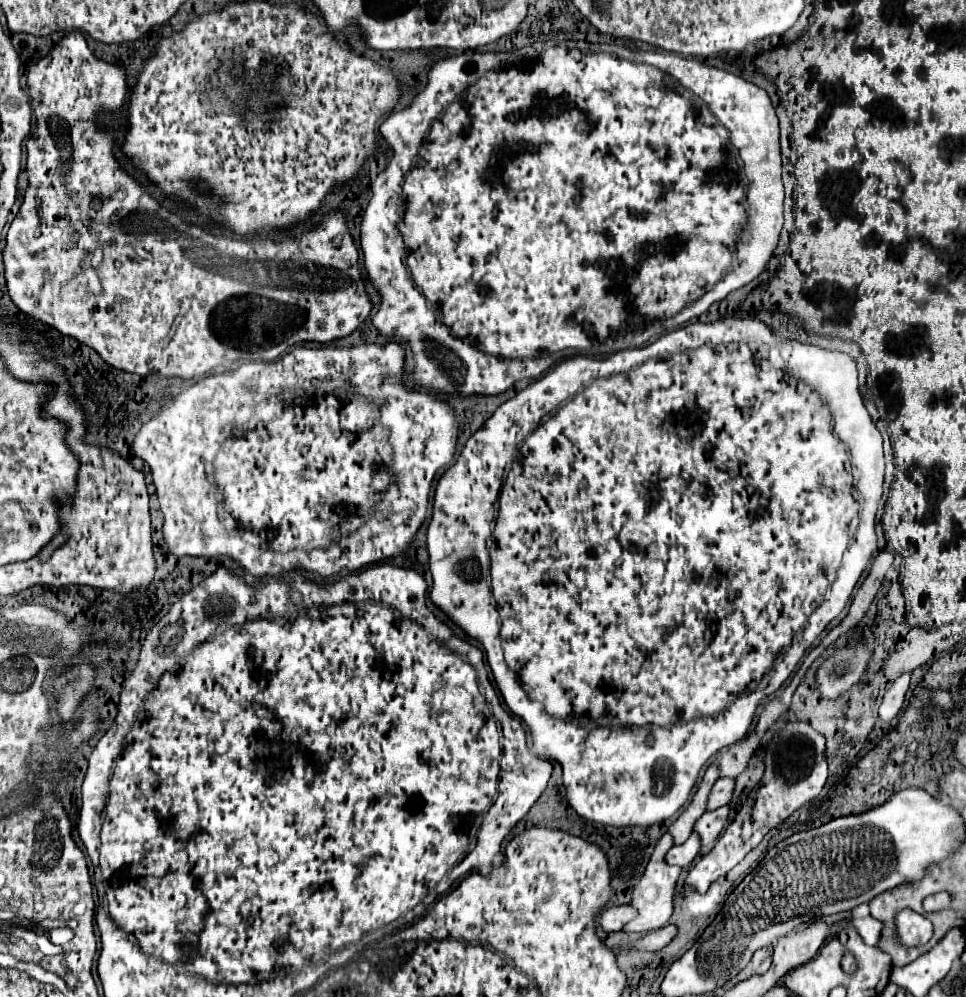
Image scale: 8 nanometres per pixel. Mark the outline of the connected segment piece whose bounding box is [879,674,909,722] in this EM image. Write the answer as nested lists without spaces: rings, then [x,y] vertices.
[[[903,674],[893,682],[893,686],[889,688],[889,692],[885,694],[885,698],[883,698],[881,706],[879,706],[879,718],[881,720],[889,722],[899,714],[899,710],[901,710],[901,706],[905,702],[907,690],[909,690],[909,674]]]

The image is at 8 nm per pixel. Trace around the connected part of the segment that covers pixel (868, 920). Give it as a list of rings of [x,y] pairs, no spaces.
[[[865,916],[865,918],[857,918],[853,920],[857,932],[861,934],[863,942],[869,946],[877,946],[877,942],[881,940],[881,930],[883,930],[883,922],[873,918],[873,916]]]

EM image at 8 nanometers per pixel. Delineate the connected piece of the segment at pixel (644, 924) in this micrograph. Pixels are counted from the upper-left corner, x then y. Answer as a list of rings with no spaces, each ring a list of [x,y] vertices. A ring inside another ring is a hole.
[[[663,834],[663,838],[657,842],[657,846],[653,850],[653,856],[649,860],[649,866],[647,866],[641,882],[633,888],[633,900],[629,904],[637,908],[639,916],[633,922],[629,922],[629,926],[625,926],[625,932],[651,932],[651,930],[663,928],[669,922],[669,918],[673,914],[675,886],[677,886],[677,880],[679,880],[679,874],[681,874],[681,868],[669,866],[665,862],[665,854],[671,846],[673,846],[673,836]]]

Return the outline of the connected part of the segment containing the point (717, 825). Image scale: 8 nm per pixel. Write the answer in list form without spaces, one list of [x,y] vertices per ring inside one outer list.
[[[721,806],[713,812],[705,812],[703,818],[697,822],[695,832],[701,834],[701,842],[705,848],[711,848],[715,844],[717,836],[721,834],[721,830],[729,820],[729,814],[731,814],[731,806]]]

